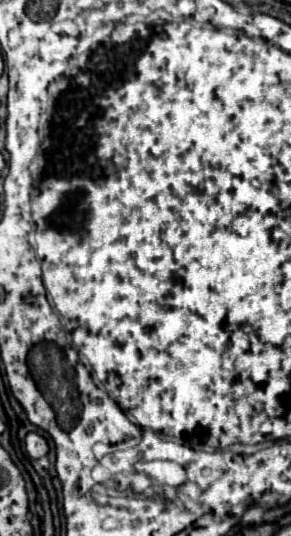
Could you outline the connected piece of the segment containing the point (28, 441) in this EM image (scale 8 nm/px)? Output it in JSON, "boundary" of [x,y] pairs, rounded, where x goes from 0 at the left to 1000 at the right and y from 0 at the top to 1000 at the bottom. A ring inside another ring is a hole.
{"boundary":[[[93,808],[93,815],[86,815],[86,834],[93,834],[100,853],[113,853],[113,856],[155,853],[162,841],[168,841],[155,815],[141,815],[134,808]]]}

